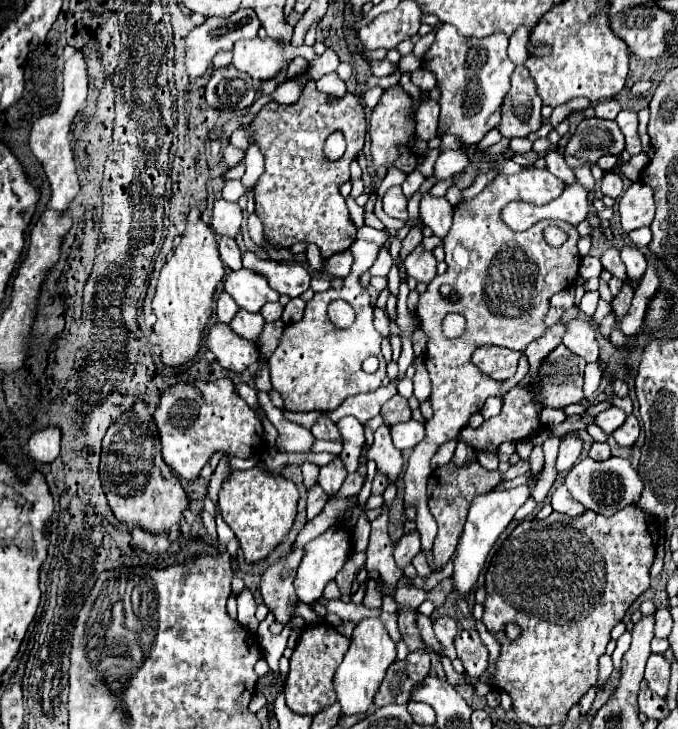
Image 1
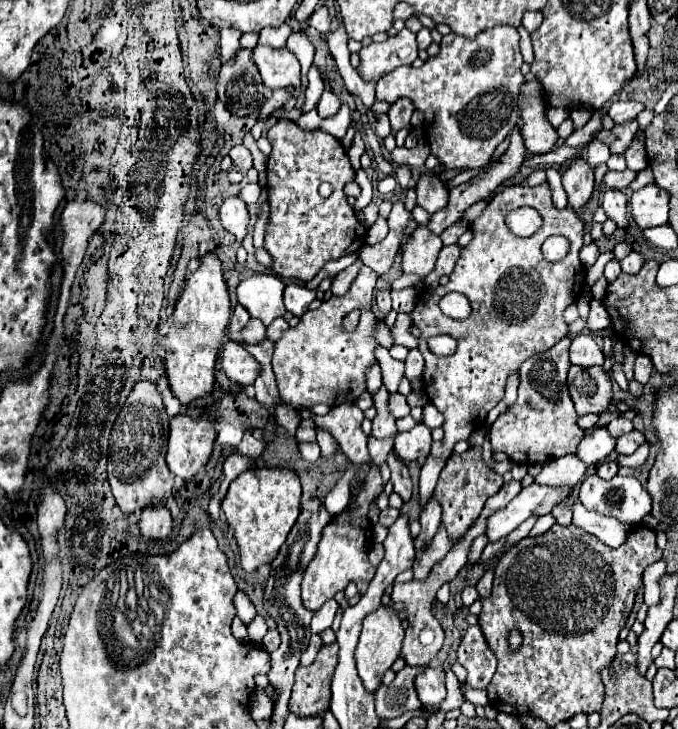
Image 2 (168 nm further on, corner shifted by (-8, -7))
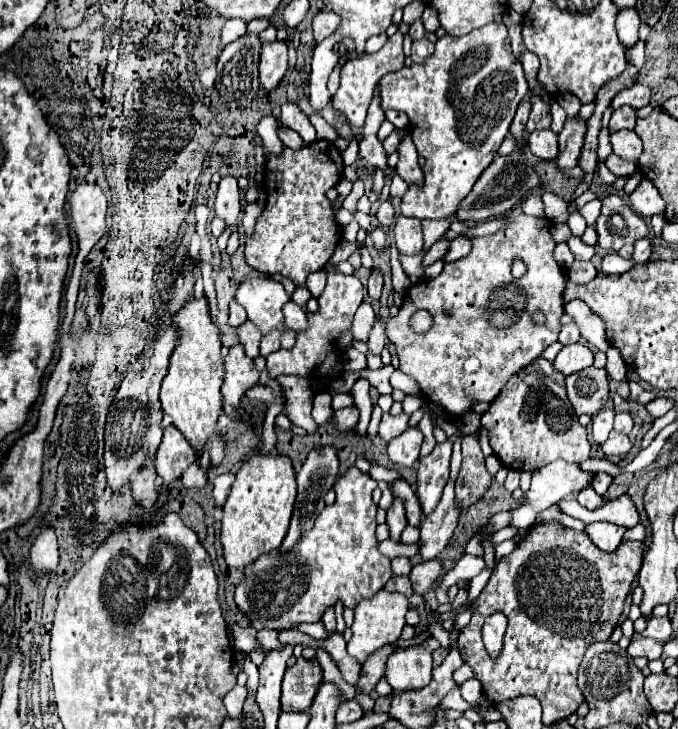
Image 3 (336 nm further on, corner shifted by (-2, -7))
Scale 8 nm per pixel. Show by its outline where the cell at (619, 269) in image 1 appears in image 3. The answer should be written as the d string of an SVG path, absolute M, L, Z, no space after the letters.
M639 239L635 241L635 251L633 251L633 257L631 261L635 265L643 265L649 261L649 255L651 255L651 243L647 239Z

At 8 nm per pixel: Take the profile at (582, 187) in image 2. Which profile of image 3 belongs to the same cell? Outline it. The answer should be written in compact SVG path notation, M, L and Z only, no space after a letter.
M567 119L563 131L559 133L557 165L559 165L561 171L567 171L567 169L573 169L573 167L579 165L583 135L585 135L585 121Z

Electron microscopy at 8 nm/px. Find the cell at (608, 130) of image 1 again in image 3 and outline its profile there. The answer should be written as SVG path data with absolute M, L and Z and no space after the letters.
M621 107L621 109L613 111L609 133L617 133L621 129L633 129L635 119L637 119L637 115L635 115L635 109L631 109L631 107Z

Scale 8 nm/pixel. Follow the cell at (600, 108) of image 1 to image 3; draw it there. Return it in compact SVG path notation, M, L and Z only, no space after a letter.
M635 83L631 89L621 91L621 93L613 99L611 109L615 111L615 109L619 109L619 107L623 107L623 105L629 105L629 107L639 109L639 107L645 107L645 105L649 103L649 97L651 97L651 89L649 89L647 85L643 85L643 83Z

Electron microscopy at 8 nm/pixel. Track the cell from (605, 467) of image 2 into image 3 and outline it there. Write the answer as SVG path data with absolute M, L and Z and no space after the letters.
M595 473L595 479L591 481L591 487L597 491L597 493L605 493L607 487L611 485L613 477L607 475L607 473Z

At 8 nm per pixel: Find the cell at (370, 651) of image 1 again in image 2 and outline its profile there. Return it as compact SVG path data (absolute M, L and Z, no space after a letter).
M381 605L377 611L369 613L363 619L363 629L361 629L359 645L357 645L357 651L355 651L355 659L357 659L359 677L361 677L367 691L377 691L379 689L383 673L399 657L401 639L403 639L403 627L401 627L401 619L397 617L397 609L393 605Z

